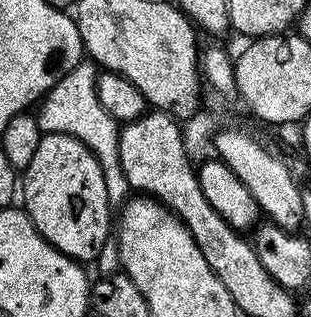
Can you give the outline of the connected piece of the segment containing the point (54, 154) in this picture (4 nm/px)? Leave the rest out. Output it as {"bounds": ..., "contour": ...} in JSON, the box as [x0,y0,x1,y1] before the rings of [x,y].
{"bounds":[20,135,112,261],"contour":[[[43,135],[36,155],[21,177],[20,204],[39,234],[76,261],[97,261],[101,248],[111,239],[112,209],[101,164],[84,142],[72,136]]]}

